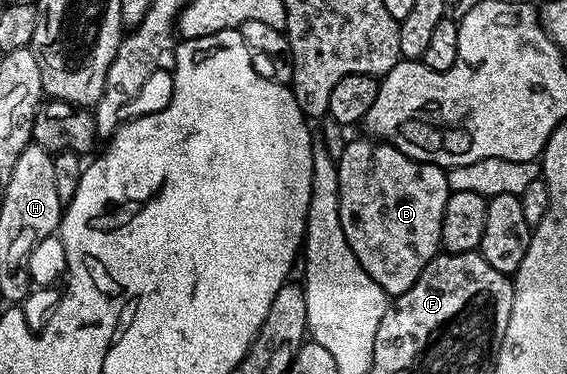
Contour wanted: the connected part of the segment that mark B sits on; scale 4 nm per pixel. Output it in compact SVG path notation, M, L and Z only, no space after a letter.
M363 137L350 143L338 154L336 166L342 231L345 232L354 256L358 256L358 264L366 268L368 275L389 296L395 296L410 289L414 280L418 280L422 268L426 268L426 264L441 249L442 212L450 193L447 173L445 167L414 160L388 142Z

